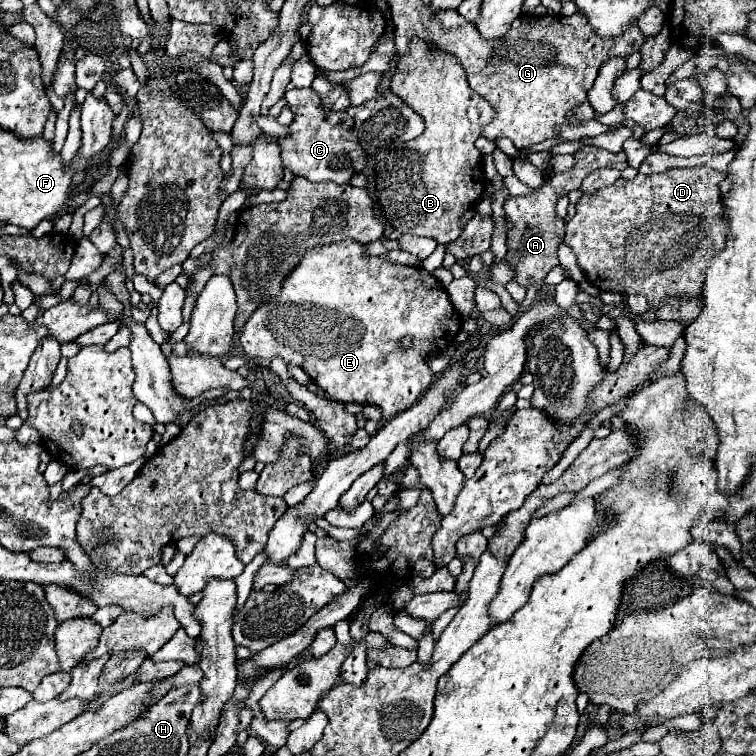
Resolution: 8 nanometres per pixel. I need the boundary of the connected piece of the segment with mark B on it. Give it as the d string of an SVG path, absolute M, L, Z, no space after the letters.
M419 38L409 44L409 54L401 58L399 72L391 80L391 92L395 92L395 96L399 96L423 118L425 130L421 136L405 142L401 148L387 148L371 156L375 162L377 206L385 222L393 230L411 236L429 236L437 244L449 244L463 232L463 214L483 198L487 180L483 178L483 160L481 152L475 148L475 140L481 136L483 128L495 118L495 108L483 96L475 94L469 88L465 72L453 56L431 50Z

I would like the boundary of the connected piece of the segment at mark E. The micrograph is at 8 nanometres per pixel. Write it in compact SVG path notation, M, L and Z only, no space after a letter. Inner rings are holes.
M341 240L307 252L301 264L283 282L281 294L263 304L243 326L241 346L249 358L269 362L281 356L289 364L303 368L309 378L325 388L333 400L373 404L381 408L383 422L411 408L435 382L427 358L449 348L461 330L461 318L449 302L441 282L423 268L393 264L387 258L365 256L355 240ZM401 338L411 338L411 348L401 346Z

